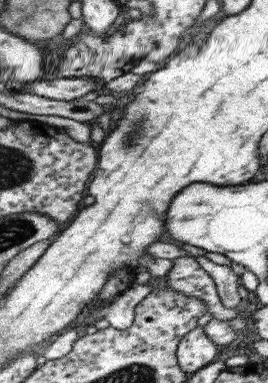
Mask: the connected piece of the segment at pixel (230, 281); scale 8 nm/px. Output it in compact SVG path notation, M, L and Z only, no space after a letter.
M204 255L194 256L193 258L198 262L201 269L205 273L211 274L211 278L215 280L217 294L219 294L219 298L223 298L223 306L236 308L241 300L237 293L239 277L236 276L229 266L217 265Z

